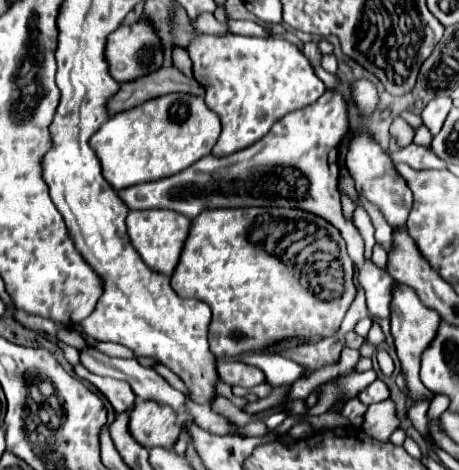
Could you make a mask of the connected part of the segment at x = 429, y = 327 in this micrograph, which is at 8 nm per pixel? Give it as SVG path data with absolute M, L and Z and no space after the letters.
M397 283L393 287L393 299L391 299L391 335L395 341L395 349L403 367L403 373L407 375L407 407L411 407L411 403L415 399L431 399L433 393L430 392L420 381L419 363L421 363L421 353L429 347L431 339L437 335L437 327L439 327L439 315L437 311L431 311L429 307L425 307L419 299L419 295L415 293L413 287Z

